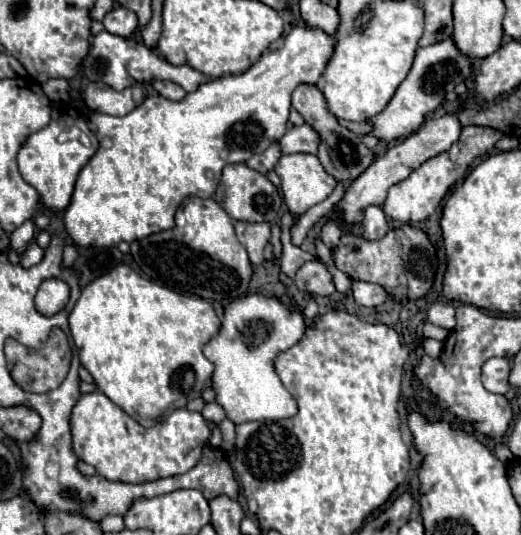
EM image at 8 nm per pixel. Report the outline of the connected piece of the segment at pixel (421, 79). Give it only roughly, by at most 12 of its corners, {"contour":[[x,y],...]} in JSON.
{"contour":[[452,39],[418,47],[372,133],[412,135],[474,59]]}

